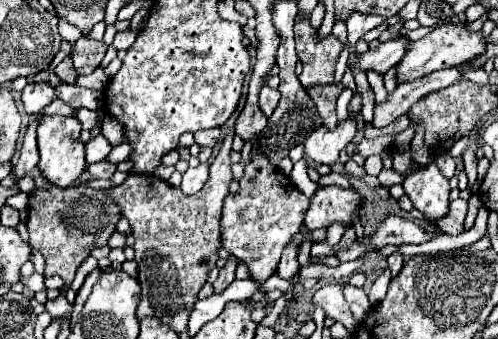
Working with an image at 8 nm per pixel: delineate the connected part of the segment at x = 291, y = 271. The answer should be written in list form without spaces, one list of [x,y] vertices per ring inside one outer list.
[[[285,246],[283,250],[283,256],[281,256],[281,262],[277,266],[277,276],[279,278],[285,278],[285,280],[291,280],[299,270],[299,262],[297,262],[297,250],[293,246]]]

